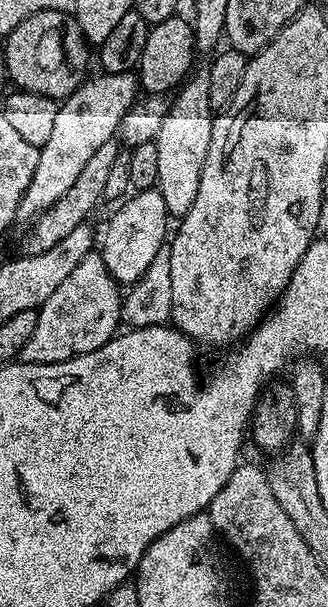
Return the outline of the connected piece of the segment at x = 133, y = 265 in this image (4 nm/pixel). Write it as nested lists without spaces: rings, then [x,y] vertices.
[[[159,189],[129,194],[117,207],[120,208],[109,217],[104,227],[104,240],[101,243],[99,240],[98,254],[117,284],[133,285],[147,272],[154,257],[165,250],[170,235],[170,212]]]

